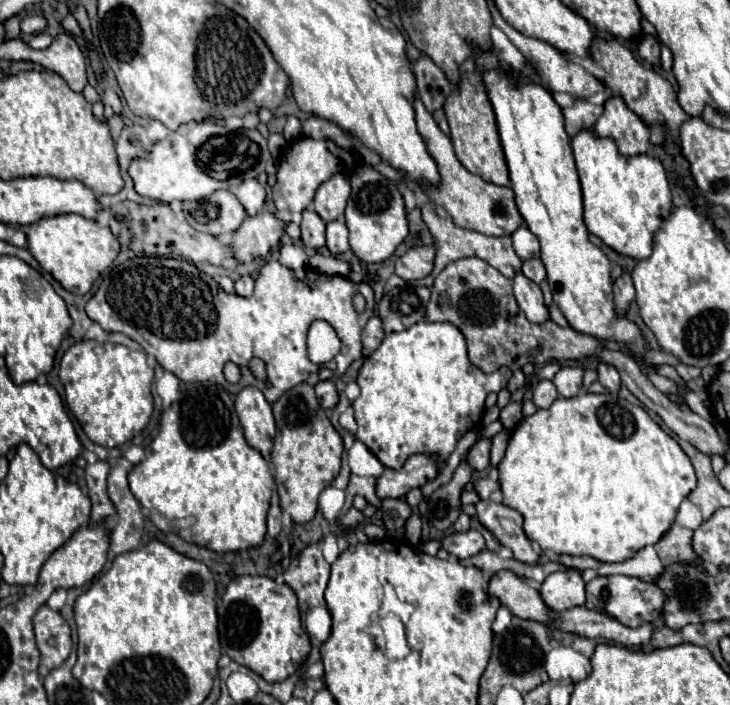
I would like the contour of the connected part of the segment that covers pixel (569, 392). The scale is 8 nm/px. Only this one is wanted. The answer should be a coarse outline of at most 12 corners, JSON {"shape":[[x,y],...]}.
{"shape":[[566,366],[554,376],[560,396],[582,392],[580,366]]}

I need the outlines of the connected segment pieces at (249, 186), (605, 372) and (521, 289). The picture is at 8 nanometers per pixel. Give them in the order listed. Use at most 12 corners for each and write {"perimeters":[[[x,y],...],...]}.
{"perimeters":[[[244,180],[232,192],[248,216],[262,210],[266,192],[258,180]],[[598,364],[598,380],[608,392],[618,392],[620,376],[616,368]],[[522,272],[514,276],[514,296],[530,322],[548,320],[542,290]]]}

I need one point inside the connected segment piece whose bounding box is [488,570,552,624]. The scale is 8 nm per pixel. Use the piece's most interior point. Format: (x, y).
(515, 593)

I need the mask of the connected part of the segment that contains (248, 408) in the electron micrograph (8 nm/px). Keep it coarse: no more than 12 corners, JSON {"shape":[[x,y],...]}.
{"shape":[[254,386],[234,406],[246,442],[272,454],[276,424],[272,406]]}

